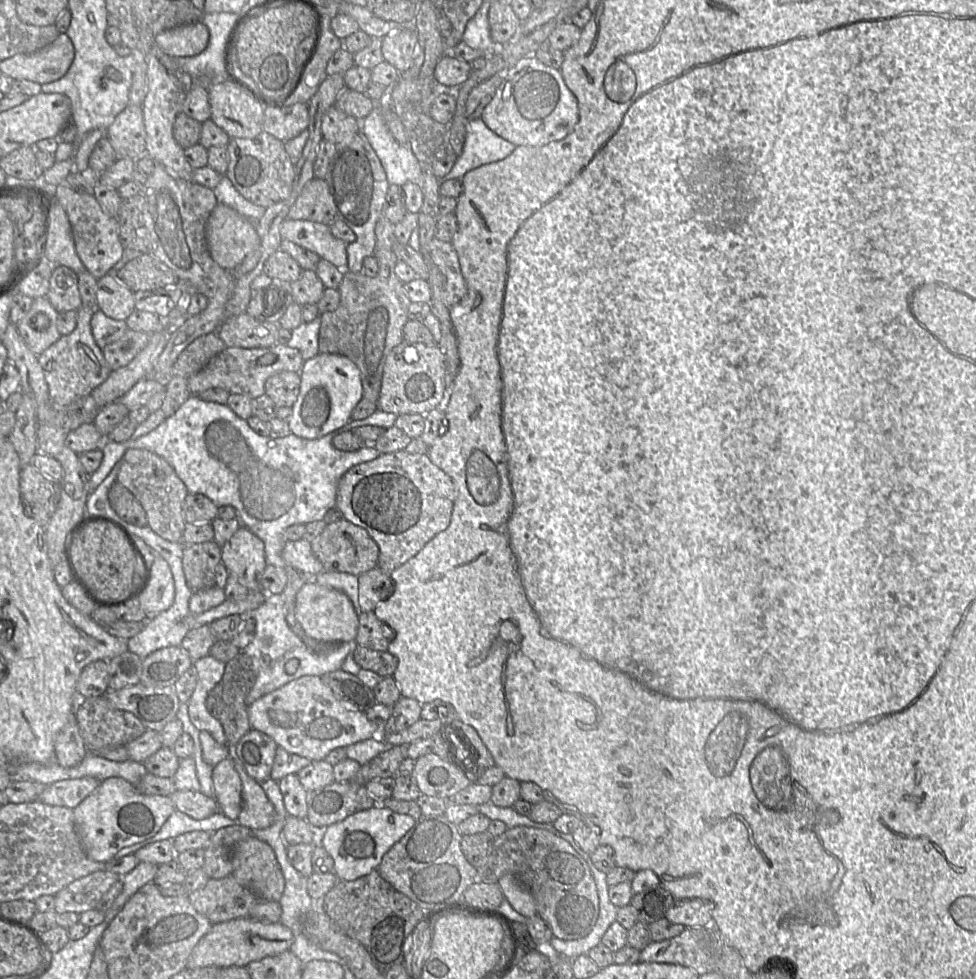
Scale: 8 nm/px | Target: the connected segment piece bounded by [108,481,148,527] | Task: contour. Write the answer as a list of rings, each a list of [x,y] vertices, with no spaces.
[[[118,481],[108,491],[108,500],[112,509],[125,522],[138,527],[147,525],[146,512],[135,496]]]

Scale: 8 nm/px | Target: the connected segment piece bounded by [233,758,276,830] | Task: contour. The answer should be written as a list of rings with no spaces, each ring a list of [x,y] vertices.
[[[238,759],[233,760],[242,784],[242,809],[236,819],[238,824],[252,830],[270,827],[276,817],[273,804],[261,784],[248,776]]]

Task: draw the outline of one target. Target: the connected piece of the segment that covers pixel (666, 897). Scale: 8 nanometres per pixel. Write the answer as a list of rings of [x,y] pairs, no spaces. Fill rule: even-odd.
[[[660,885],[654,889],[648,889],[633,894],[629,905],[637,913],[639,922],[650,924],[661,918],[675,903],[676,899]]]

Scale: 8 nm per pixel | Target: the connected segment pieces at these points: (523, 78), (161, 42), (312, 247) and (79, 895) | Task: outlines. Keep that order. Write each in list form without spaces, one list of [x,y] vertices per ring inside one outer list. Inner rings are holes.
[[[529,55],[497,75],[501,75],[502,82],[481,114],[493,132],[516,146],[537,146],[561,140],[574,129],[579,119],[578,102],[559,69]]]
[[[202,21],[179,25],[155,35],[154,42],[169,56],[195,56],[207,47],[209,30]]]
[[[286,219],[280,226],[282,240],[316,253],[321,259],[327,260],[343,272],[350,271],[347,259],[347,243],[335,238],[330,227],[325,224]]]
[[[97,871],[75,880],[55,895],[55,910],[58,914],[65,912],[82,913],[95,909],[104,893],[120,877],[110,871]]]

